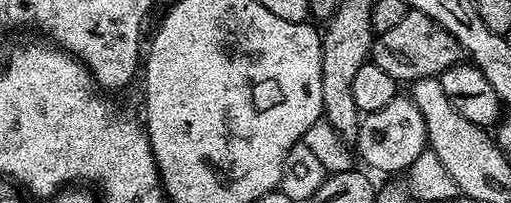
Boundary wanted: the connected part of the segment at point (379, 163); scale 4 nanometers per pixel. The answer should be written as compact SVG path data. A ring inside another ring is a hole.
M398 97L383 105L383 109L375 109L375 113L362 118L360 125L357 126L355 151L360 162L362 159L366 163L364 164L366 168L374 167L377 171L405 173L415 161L415 157L426 154L428 142L423 113L419 113L412 98Z

